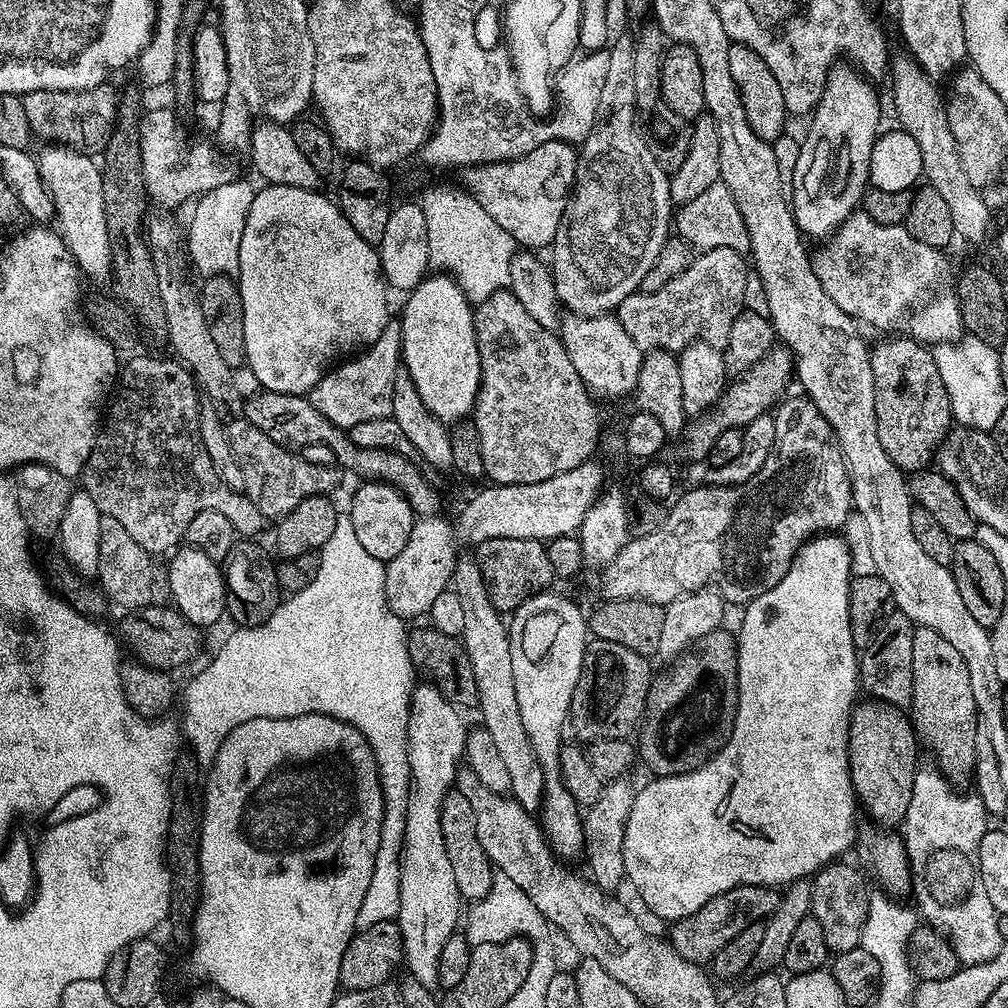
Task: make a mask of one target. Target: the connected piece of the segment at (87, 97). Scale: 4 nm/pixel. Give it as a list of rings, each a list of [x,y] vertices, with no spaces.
[[[105,82],[90,90],[34,90],[23,93],[26,122],[30,122],[33,137],[41,136],[44,142],[63,144],[75,152],[103,153],[117,120],[118,92]]]

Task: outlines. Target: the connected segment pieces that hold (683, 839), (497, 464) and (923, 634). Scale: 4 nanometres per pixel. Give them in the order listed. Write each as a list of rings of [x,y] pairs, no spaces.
[[[821,534],[812,537],[799,548],[796,557],[792,559],[792,565],[786,570],[786,574],[782,579],[773,586],[767,588],[761,596],[756,596],[749,600],[743,609],[744,617],[740,620],[740,632],[738,631],[738,639],[736,641],[736,657],[738,658],[738,670],[736,671],[736,681],[738,682],[738,702],[736,703],[736,717],[734,718],[734,726],[728,740],[722,745],[720,751],[716,753],[712,759],[706,761],[701,768],[696,768],[693,772],[686,774],[678,774],[677,776],[657,776],[649,779],[649,784],[644,789],[637,791],[632,798],[630,806],[630,816],[626,822],[626,830],[624,831],[624,874],[625,877],[636,887],[636,892],[640,895],[640,900],[657,916],[660,920],[668,920],[667,922],[675,922],[686,918],[690,914],[694,914],[702,906],[706,906],[706,902],[710,902],[710,898],[714,898],[718,894],[722,894],[731,888],[737,888],[740,884],[758,884],[761,882],[776,882],[772,880],[784,880],[783,882],[795,882],[808,877],[825,868],[828,864],[839,861],[840,856],[848,847],[853,847],[854,841],[858,836],[858,827],[856,828],[856,808],[858,812],[858,799],[856,792],[852,788],[852,775],[848,772],[848,727],[850,726],[850,718],[852,710],[857,703],[858,697],[858,650],[854,646],[854,638],[850,634],[850,606],[848,605],[848,585],[850,583],[850,573],[852,568],[852,556],[848,553],[848,544],[840,537],[840,534]]]
[[[511,290],[496,292],[475,305],[474,311],[482,362],[474,423],[482,442],[485,477],[492,484],[546,482],[546,478],[554,478],[554,474],[589,463],[600,440],[600,412],[592,405],[590,389],[574,368],[563,340],[556,332],[540,326]]]
[[[916,628],[914,634],[914,690],[910,719],[916,735],[936,755],[935,763],[945,773],[956,776],[973,775],[976,766],[976,707],[970,691],[970,674],[962,654],[929,628]]]

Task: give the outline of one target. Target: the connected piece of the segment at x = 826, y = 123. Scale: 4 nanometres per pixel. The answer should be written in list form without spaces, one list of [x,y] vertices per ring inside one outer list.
[[[840,67],[828,74],[822,98],[807,121],[808,133],[800,144],[792,180],[790,176],[792,216],[805,237],[820,241],[832,236],[861,207],[869,187],[870,154],[882,131],[875,87],[855,67]]]

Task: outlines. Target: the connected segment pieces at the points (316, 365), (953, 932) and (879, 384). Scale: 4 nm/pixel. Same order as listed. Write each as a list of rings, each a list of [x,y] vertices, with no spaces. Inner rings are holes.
[[[269,184],[257,191],[246,216],[236,264],[240,272],[242,330],[246,332],[246,364],[266,392],[295,396],[311,393],[333,362],[378,342],[390,322],[390,289],[380,268],[379,251],[346,222],[339,203],[322,193]]]
[[[931,766],[932,768],[917,767],[916,777],[914,778],[914,794],[910,794],[910,806],[906,806],[906,814],[902,821],[902,839],[904,849],[908,854],[908,865],[912,868],[912,890],[911,895],[916,896],[915,907],[918,909],[919,915],[922,917],[925,925],[931,926],[943,932],[948,937],[950,946],[954,946],[954,954],[958,954],[961,965],[966,964],[981,964],[982,962],[990,962],[990,958],[994,958],[994,954],[998,954],[998,950],[1006,943],[1006,936],[1000,933],[1001,917],[994,910],[994,905],[991,904],[990,898],[986,895],[986,886],[982,886],[982,870],[978,866],[978,846],[982,846],[982,838],[990,830],[990,814],[986,810],[986,806],[982,806],[982,798],[968,792],[955,792],[952,789],[953,781],[939,767]]]
[[[904,334],[891,338],[893,340],[884,340],[871,349],[878,442],[882,442],[882,450],[890,454],[901,470],[912,474],[923,465],[920,464],[923,460],[933,459],[953,427],[952,407],[931,351]]]

